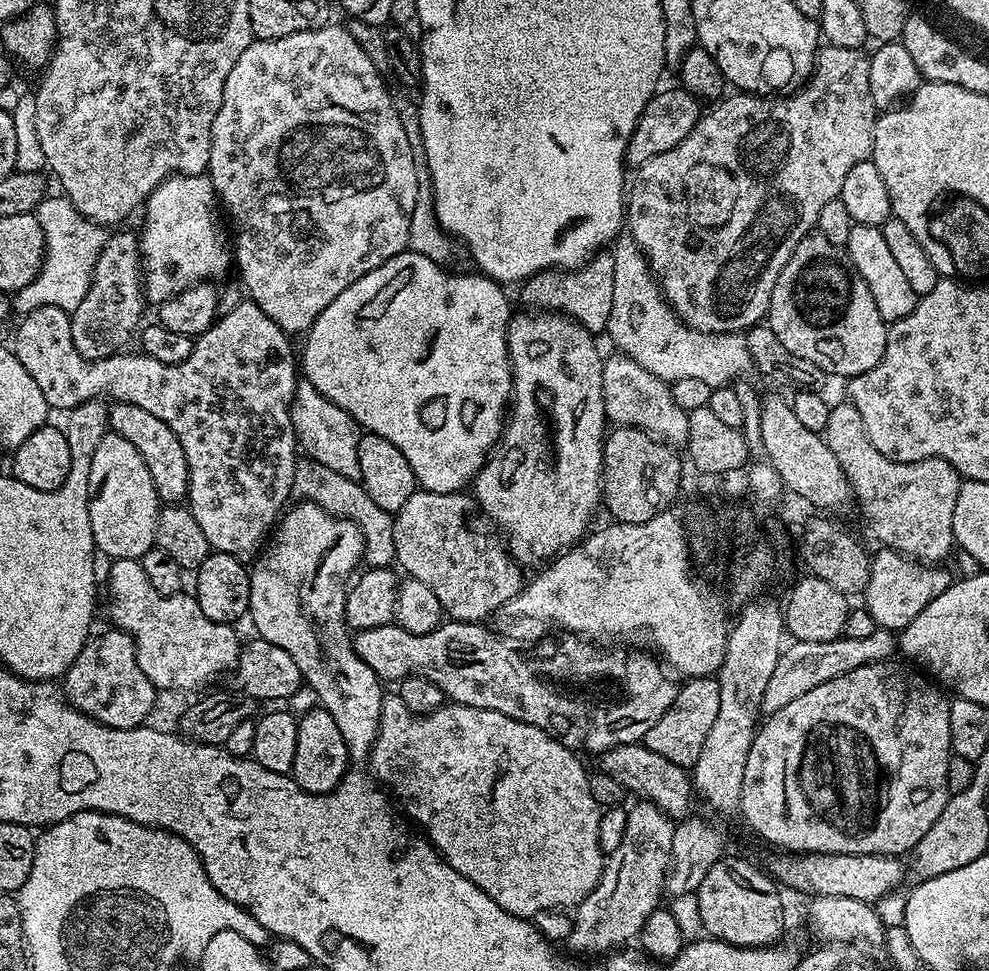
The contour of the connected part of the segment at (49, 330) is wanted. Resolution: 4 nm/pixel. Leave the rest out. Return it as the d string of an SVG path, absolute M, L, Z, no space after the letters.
M244 298L244 301L237 308L235 306L229 307L226 315L219 317L215 324L209 326L200 336L195 337L190 358L186 358L186 362L178 362L177 364L158 362L158 358L150 358L143 354L135 354L136 356L117 354L101 360L82 358L82 354L78 354L78 349L74 346L74 338L70 336L72 317L58 306L36 308L27 313L21 320L24 321L17 326L16 337L10 340L10 347L12 353L18 358L18 362L22 362L22 366L26 366L30 378L34 378L34 382L38 382L38 387L42 390L42 398L46 398L49 409L64 408L63 410L71 410L77 408L82 402L107 398L112 402L142 406L142 410L150 410L150 414L162 418L162 422L166 422L166 426L170 426L170 430L174 430L174 434L178 434L178 442L182 442L182 450L186 450L186 466L190 470L186 506L194 514L195 520L198 521L198 527L202 529L202 534L206 534L209 549L241 558L248 558L248 555L251 557L261 551L262 545L269 539L278 517L285 511L286 505L289 503L298 461L298 441L292 425L292 399L296 397L296 385L298 383L298 377L296 377L296 370L298 374L298 356L297 353L296 356L292 353L292 344L288 341L291 340L289 333L283 332L278 326L278 322L274 322L274 318L262 314L262 310L257 304L252 303L251 299Z

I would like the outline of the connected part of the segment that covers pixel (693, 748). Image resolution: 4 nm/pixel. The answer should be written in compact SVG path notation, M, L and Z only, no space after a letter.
M698 676L685 684L688 685L679 689L670 710L650 726L642 742L654 750L654 754L662 754L662 758L670 758L670 762L690 770L702 754L702 746L710 734L710 726L714 726L714 718L718 718L718 682L710 676Z

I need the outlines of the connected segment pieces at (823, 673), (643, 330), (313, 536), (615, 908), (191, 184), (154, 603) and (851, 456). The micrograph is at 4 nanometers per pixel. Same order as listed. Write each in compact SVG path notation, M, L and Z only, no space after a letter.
M877 628L876 632L869 634L867 638L850 638L843 635L840 639L830 642L802 642L798 640L789 643L781 651L778 666L774 666L774 674L770 674L770 682L766 682L766 694L762 698L760 711L764 714L771 714L782 710L782 706L790 706L790 702L794 702L794 698L802 698L802 694L806 694L806 690L814 690L814 686L822 686L822 682L830 682L830 678L841 676L844 672L858 670L858 666L891 661L895 657L892 655L897 655L897 652L897 633L886 628Z
M621 235L615 241L611 254L614 258L614 307L610 310L606 336L620 347L617 349L623 355L638 362L638 366L642 366L644 370L650 370L650 374L663 380L671 382L678 378L699 378L700 381L706 382L706 386L713 389L729 387L733 382L748 378L750 374L753 375L750 350L746 350L743 335L731 332L700 332L689 324L685 324L672 311L650 267L648 257L641 252L632 235Z
M300 502L294 507L297 508L289 507L283 513L275 529L274 540L276 536L277 544L269 543L255 557L256 565L251 565L250 621L256 627L255 635L259 639L274 642L274 646L282 646L282 650L294 658L303 683L317 692L319 707L325 708L334 722L338 722L338 730L342 730L349 757L353 761L367 761L372 755L372 743L378 734L380 711L386 692L380 689L380 677L353 650L350 629L344 618L344 579L348 575L351 577L357 571L356 563L360 564L365 559L363 534L354 521L332 516L316 504Z
M636 802L636 805L631 805L628 808L628 822L626 824L626 838L622 838L622 843L619 844L618 850L614 850L604 861L604 873L598 882L598 886L594 886L594 890L590 890L590 894L581 904L576 905L574 909L574 919L572 922L572 932L568 935L566 944L576 952L600 952L596 954L611 954L617 950L623 949L625 946L639 937L642 926L646 926L646 918L650 918L650 914L655 908L661 907L663 897L666 892L666 881L668 879L668 869L672 862L672 833L674 831L673 821L665 814L657 804L651 802Z
M207 175L168 177L149 194L143 212L144 229L139 229L138 243L144 295L149 305L159 306L196 284L216 282L219 276L227 274L228 267L229 270L233 267L230 232L222 219L222 205Z
M112 560L108 568L108 586L110 596L114 600L114 612L111 623L121 632L128 632L136 643L138 666L142 666L142 674L150 678L157 690L169 688L176 692L179 688L200 688L211 682L215 676L223 672L231 673L240 661L242 640L236 637L236 628L230 624L214 622L202 614L202 606L198 606L195 595L177 594L163 596L150 586L150 578L146 578L146 570L142 570L139 560Z
M843 402L831 409L828 421L823 430L824 441L830 450L834 450L834 458L838 458L838 466L846 474L852 487L855 503L860 503L860 512L868 519L872 532L885 548L893 548L903 556L910 556L925 566L936 566L949 559L954 548L952 523L954 522L954 502L958 502L958 490L962 483L960 473L950 466L950 462L938 458L926 458L918 462L898 462L886 458L886 454L878 454L874 450L874 442L866 434L862 426L862 414L850 402Z

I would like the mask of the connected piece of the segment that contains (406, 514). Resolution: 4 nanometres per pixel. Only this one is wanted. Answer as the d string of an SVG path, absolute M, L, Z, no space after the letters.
M418 490L410 498L410 502L406 502L406 506L402 506L400 511L395 513L393 524L393 538L394 538L394 550L396 551L395 563L401 564L405 568L407 575L411 579L417 580L418 582L426 582L426 586L430 586L430 590L434 590L434 594L438 594L438 602L442 602L445 613L451 619L462 620L465 622L484 622L487 621L487 616L491 612L496 612L503 609L509 604L512 599L516 597L518 593L524 589L526 583L526 576L523 576L521 565L517 564L513 560L512 555L508 553L507 547L499 539L495 540L492 536L487 536L484 532L475 532L474 529L468 525L468 515L471 514L473 508L474 512L474 500L467 491L461 490L459 492L447 492L446 494L438 494L437 492L425 492Z

